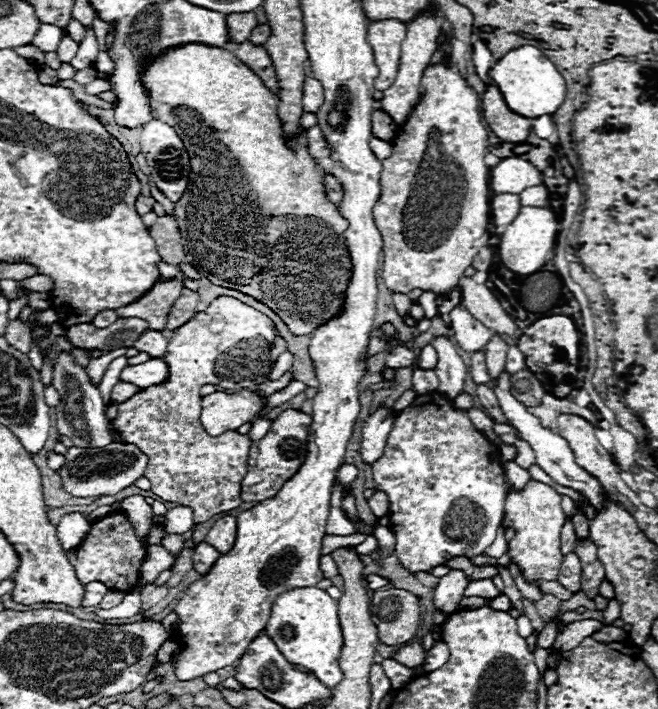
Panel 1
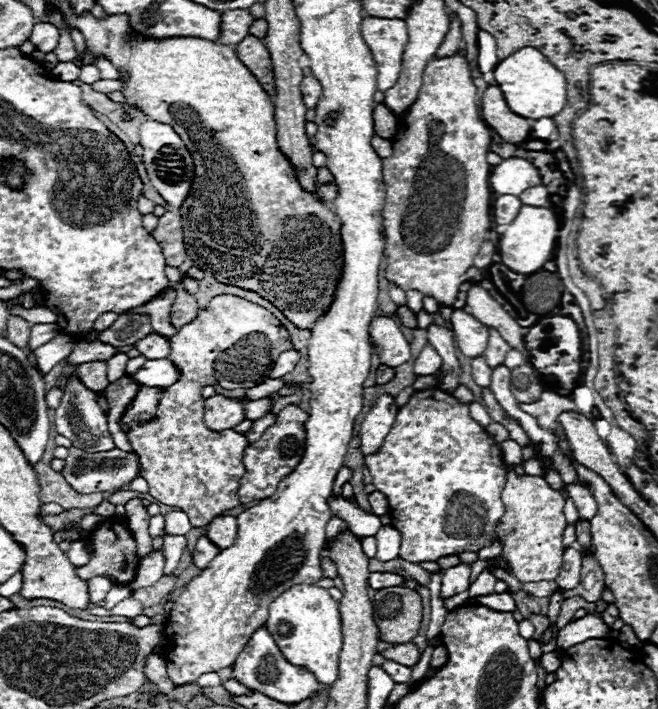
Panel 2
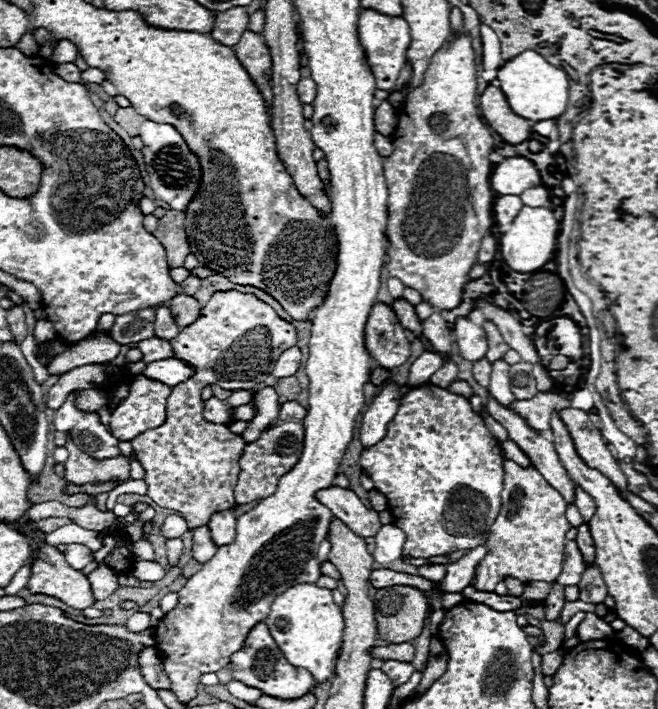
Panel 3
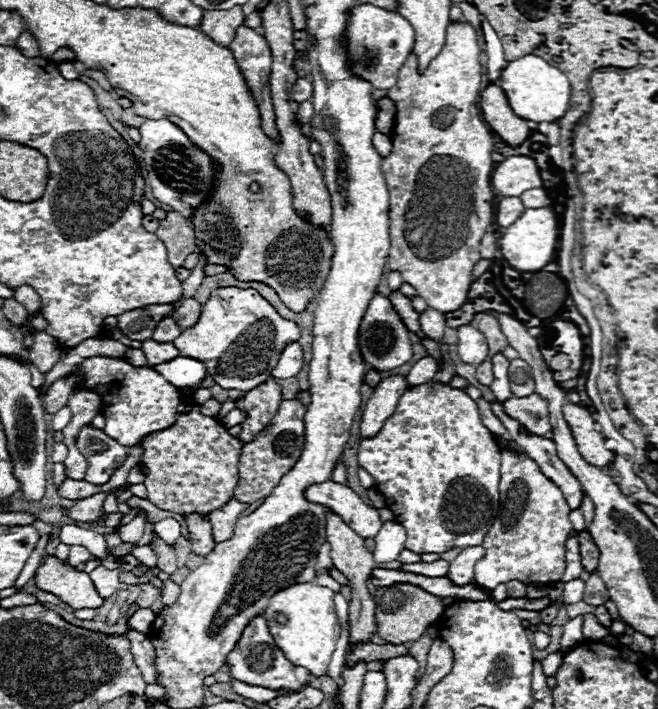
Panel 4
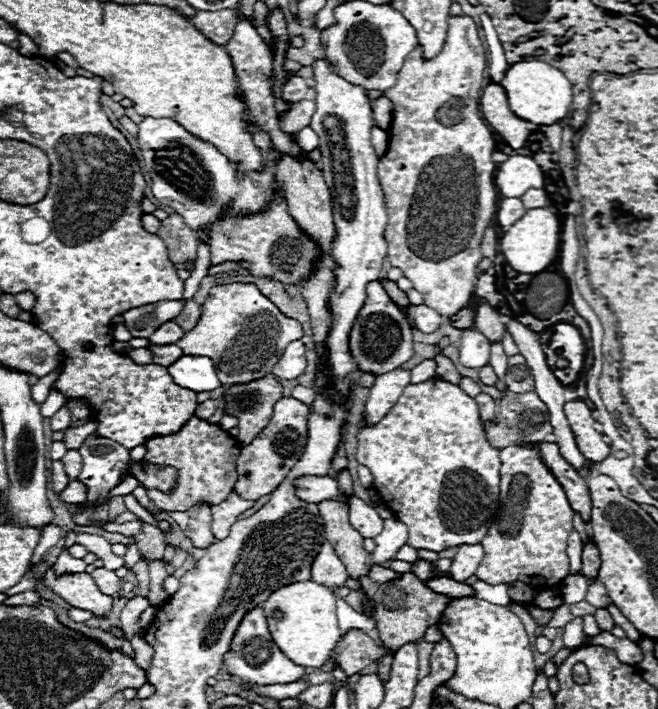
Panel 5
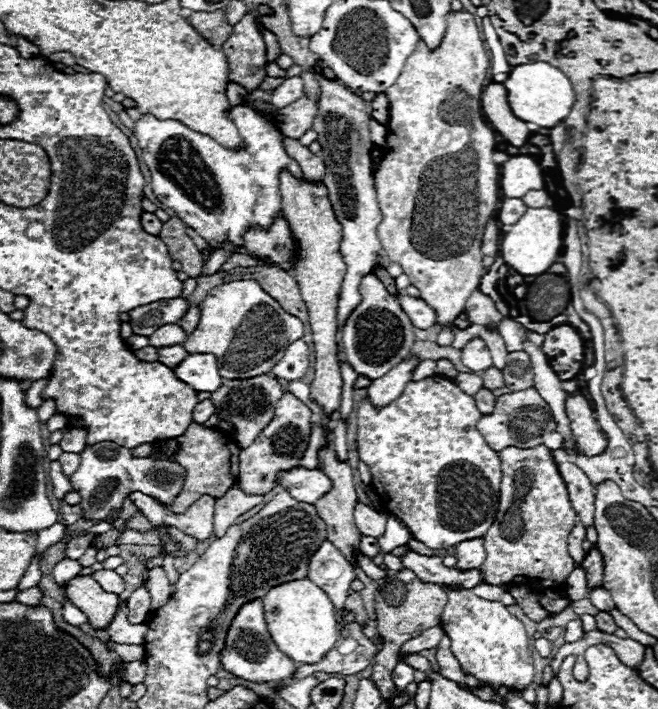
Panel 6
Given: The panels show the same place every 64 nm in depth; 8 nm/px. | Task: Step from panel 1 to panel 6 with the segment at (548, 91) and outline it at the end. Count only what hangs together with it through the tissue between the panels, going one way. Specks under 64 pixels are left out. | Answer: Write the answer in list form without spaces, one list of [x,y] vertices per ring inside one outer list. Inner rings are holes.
[[[530,62],[530,64],[514,66],[504,86],[508,90],[508,102],[512,112],[520,120],[538,124],[540,128],[558,126],[574,106],[574,90],[570,80],[562,74],[562,70],[558,70],[548,62]]]

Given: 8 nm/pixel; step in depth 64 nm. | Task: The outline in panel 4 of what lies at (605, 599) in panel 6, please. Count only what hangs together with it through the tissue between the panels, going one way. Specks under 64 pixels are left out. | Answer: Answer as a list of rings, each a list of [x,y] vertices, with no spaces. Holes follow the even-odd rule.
[[[592,572],[586,580],[586,588],[584,588],[584,602],[586,604],[592,604],[592,606],[604,606],[608,602],[608,592],[606,592],[606,586],[602,582],[602,578]]]

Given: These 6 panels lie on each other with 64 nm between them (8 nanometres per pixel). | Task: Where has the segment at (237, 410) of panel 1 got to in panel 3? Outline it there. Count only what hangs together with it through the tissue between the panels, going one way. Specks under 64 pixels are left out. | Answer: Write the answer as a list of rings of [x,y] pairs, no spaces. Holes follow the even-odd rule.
[[[214,396],[204,404],[204,418],[214,424],[226,424],[230,414],[234,414],[234,408],[230,408],[224,400],[218,400]]]

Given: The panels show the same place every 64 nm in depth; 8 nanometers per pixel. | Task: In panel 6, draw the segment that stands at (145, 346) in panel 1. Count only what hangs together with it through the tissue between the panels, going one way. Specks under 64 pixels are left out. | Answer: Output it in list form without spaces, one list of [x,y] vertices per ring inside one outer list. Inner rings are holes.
[[[182,344],[166,346],[166,348],[160,348],[160,350],[158,350],[158,362],[166,364],[166,366],[170,366],[170,368],[178,366],[186,356],[188,356],[188,352],[186,352],[186,348],[184,348]]]

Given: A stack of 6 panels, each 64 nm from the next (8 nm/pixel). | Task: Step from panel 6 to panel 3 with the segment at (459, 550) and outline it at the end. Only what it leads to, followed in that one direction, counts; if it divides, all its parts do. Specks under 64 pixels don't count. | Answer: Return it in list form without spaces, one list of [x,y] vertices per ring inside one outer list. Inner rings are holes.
[[[478,546],[478,548],[470,550],[468,554],[464,554],[462,558],[458,558],[456,562],[452,562],[446,568],[446,576],[442,580],[444,592],[448,592],[448,594],[450,592],[462,592],[466,586],[470,586],[474,580],[474,570],[486,554],[488,554],[488,550],[484,546]]]

